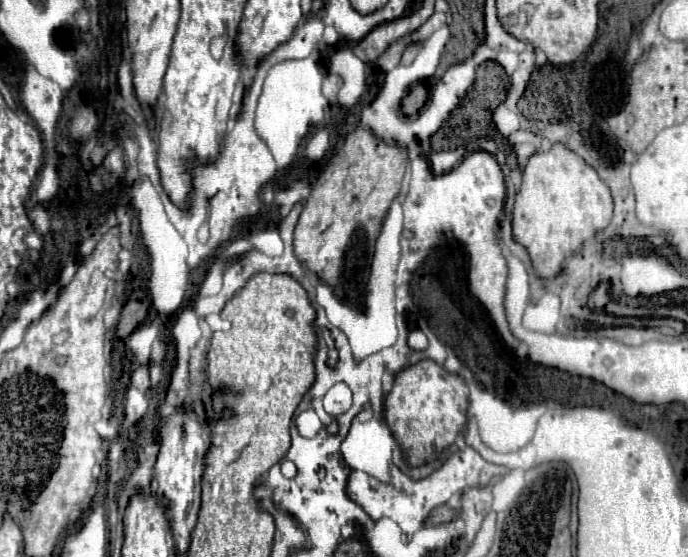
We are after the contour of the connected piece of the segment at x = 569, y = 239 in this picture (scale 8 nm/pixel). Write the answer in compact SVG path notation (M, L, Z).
M557 143L545 153L531 155L523 171L523 183L515 197L511 221L513 241L527 249L535 275L549 279L561 271L567 257L579 251L587 239L609 225L611 213L611 191L599 179L597 171L577 153Z

